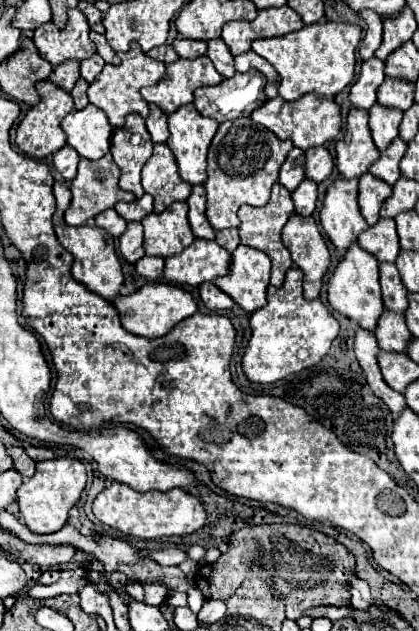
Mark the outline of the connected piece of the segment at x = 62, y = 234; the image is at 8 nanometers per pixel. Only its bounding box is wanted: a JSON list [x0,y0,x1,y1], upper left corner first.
[52,183,124,301]

